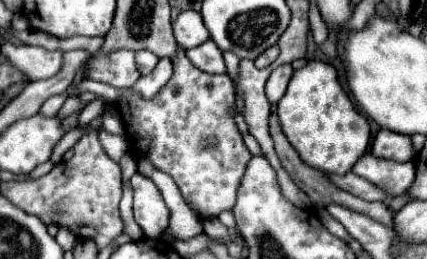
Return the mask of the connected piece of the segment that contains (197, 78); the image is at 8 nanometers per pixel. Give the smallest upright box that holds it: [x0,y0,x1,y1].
[77,46,251,218]

